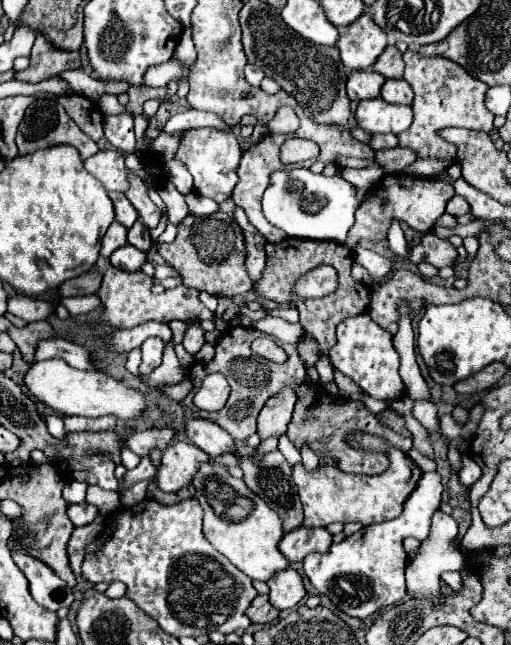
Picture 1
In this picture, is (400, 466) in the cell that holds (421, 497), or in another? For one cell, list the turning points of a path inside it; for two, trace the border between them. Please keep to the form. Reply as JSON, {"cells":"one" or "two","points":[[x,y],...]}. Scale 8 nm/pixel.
{"cells":"two","points":[[362,526],[390,521],[401,515],[405,501],[417,488],[417,483],[420,481],[423,472]]}

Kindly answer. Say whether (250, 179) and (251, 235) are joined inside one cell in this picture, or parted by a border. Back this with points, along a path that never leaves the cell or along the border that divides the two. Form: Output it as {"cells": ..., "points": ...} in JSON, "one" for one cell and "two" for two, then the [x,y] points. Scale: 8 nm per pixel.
{"cells":"two","points":[[237,206],[243,208],[251,225],[257,231],[260,231],[260,234],[268,242]]}

